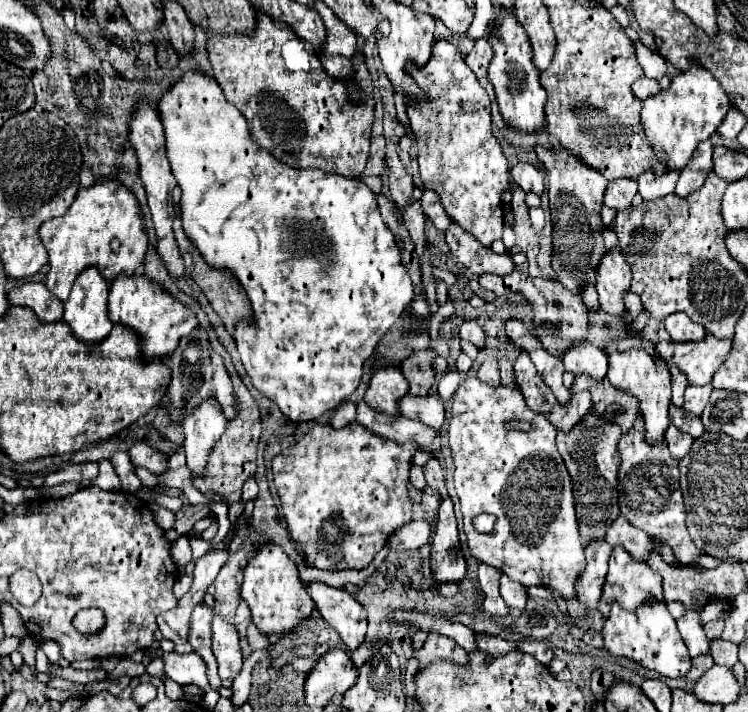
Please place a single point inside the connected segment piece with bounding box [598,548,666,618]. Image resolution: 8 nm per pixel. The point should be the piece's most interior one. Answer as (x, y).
(631, 583)

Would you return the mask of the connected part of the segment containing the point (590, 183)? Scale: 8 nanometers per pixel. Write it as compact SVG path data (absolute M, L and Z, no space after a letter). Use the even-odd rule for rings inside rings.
M538 146L536 154L538 162L542 162L548 174L548 198L552 210L552 270L564 288L580 294L586 284L596 284L596 268L606 252L602 240L604 224L600 220L600 208L604 206L608 180L600 172L584 166L566 150L550 152Z

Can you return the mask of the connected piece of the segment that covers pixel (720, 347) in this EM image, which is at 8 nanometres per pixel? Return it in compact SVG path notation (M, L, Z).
M706 336L700 342L658 342L656 354L668 364L686 374L690 386L704 386L712 380L714 372L724 364L732 348L730 340Z

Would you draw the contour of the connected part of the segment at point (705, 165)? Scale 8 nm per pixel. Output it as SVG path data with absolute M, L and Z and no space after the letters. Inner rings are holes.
M706 140L704 144L698 146L696 156L680 172L680 180L678 180L674 194L678 198L686 198L692 192L700 190L710 172L712 172L712 144L710 144L710 140Z

